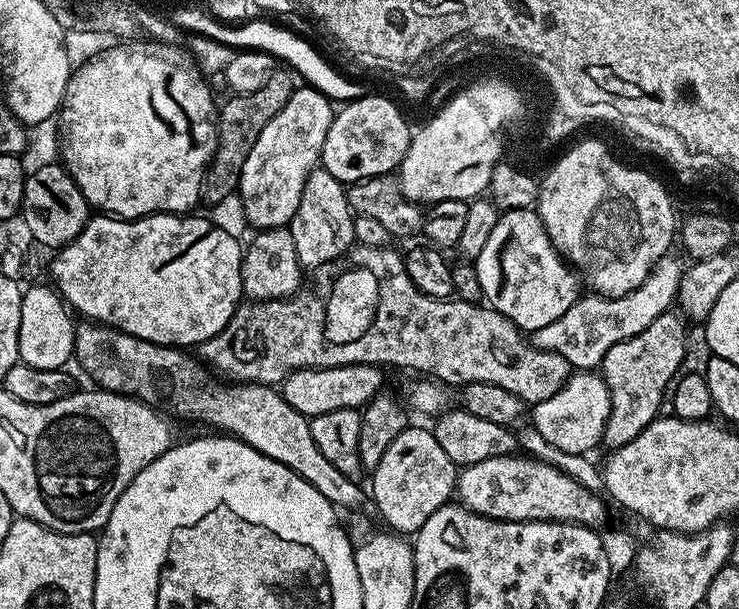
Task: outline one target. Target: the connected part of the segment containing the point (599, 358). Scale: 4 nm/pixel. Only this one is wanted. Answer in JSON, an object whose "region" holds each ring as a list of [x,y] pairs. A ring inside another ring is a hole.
{"region":[[[669,254],[652,268],[652,273],[633,292],[625,296],[602,296],[584,294],[562,314],[562,318],[554,318],[550,326],[542,326],[542,330],[531,333],[530,343],[535,348],[550,350],[562,354],[566,362],[576,370],[595,369],[606,358],[606,350],[626,338],[634,338],[634,334],[642,334],[654,318],[669,311],[677,303],[676,295],[680,289],[680,279],[684,273],[685,261],[680,261],[675,254]]]}

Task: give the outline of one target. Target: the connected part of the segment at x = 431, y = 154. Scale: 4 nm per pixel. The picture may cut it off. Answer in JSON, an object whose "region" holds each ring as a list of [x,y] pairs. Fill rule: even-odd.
{"region":[[[484,83],[479,84],[479,87],[470,86],[469,88],[461,88],[447,103],[436,108],[434,114],[429,115],[427,119],[421,123],[425,124],[422,125],[420,129],[417,127],[415,131],[413,131],[412,141],[398,169],[398,179],[400,181],[402,194],[406,194],[408,200],[413,200],[415,204],[421,206],[431,206],[443,200],[467,200],[471,202],[477,198],[483,197],[485,193],[489,191],[492,182],[492,173],[496,171],[497,165],[500,164],[502,160],[500,155],[504,152],[504,140],[506,140],[506,133],[502,130],[502,122],[505,122],[506,118],[511,116],[512,112],[517,109],[518,105],[521,103],[522,93],[512,83],[507,87],[504,87],[504,84],[500,83]]]}

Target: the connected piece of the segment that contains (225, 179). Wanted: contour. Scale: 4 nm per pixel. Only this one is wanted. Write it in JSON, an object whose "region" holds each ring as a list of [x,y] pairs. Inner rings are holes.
{"region":[[[277,70],[258,86],[258,90],[233,95],[233,100],[221,103],[218,108],[218,123],[216,126],[216,152],[206,173],[206,200],[209,205],[221,202],[227,195],[235,193],[240,186],[242,166],[246,166],[246,154],[258,142],[258,134],[262,134],[262,126],[286,106],[290,94],[294,91],[293,73],[288,70]]]}

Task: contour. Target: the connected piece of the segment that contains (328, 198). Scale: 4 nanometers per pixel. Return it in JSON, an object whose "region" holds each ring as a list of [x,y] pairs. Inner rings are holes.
{"region":[[[323,166],[316,167],[310,178],[306,178],[306,186],[302,190],[302,202],[298,202],[298,210],[292,219],[290,231],[294,238],[296,256],[300,260],[301,269],[304,270],[308,268],[315,270],[323,264],[329,264],[356,244],[354,213],[348,205],[345,185]]]}

